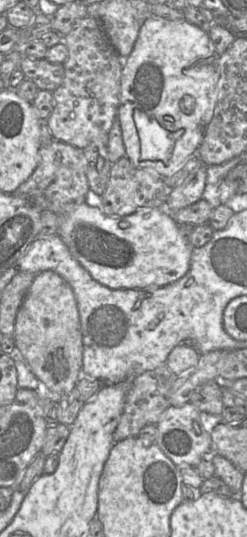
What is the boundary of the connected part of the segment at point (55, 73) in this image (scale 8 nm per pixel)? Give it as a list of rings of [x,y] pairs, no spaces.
[[[23,56],[20,71],[25,79],[33,81],[39,90],[49,92],[56,90],[64,78],[63,64],[50,63],[46,59],[36,60]]]

